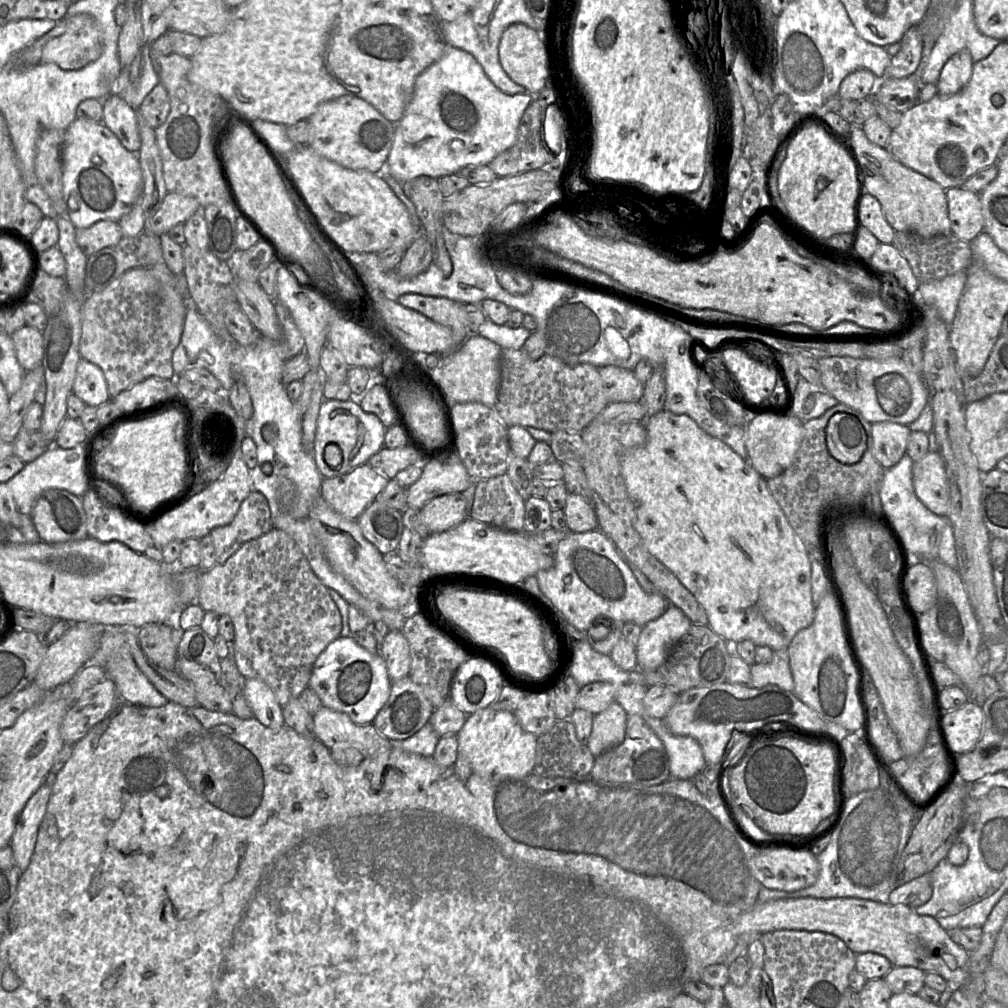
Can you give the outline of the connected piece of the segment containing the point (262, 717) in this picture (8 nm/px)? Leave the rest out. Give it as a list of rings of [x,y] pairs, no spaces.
[[[255,678],[246,679],[242,693],[247,704],[253,711],[253,717],[262,725],[270,728],[279,728],[284,726],[283,707],[278,703],[275,694],[266,683]]]

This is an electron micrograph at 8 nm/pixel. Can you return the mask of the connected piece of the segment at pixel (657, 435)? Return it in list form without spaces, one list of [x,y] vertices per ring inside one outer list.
[[[662,410],[644,420],[647,440],[643,446],[625,451],[620,458],[621,474],[629,496],[635,505],[634,528],[648,551],[662,562],[694,595],[708,616],[708,626],[725,641],[750,640],[773,651],[787,649],[794,636],[809,627],[814,620],[815,606],[811,592],[811,561],[803,544],[795,534],[785,514],[772,496],[764,479],[748,462],[721,440],[704,432],[687,415]]]

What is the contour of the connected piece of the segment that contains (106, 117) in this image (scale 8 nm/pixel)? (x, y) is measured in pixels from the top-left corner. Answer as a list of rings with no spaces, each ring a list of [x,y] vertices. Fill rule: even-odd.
[[[110,94],[103,99],[103,121],[121,141],[122,145],[130,152],[137,153],[141,147],[137,117],[135,110],[119,95]]]

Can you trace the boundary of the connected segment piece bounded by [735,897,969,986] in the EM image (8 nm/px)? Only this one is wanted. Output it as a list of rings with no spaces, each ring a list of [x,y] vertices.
[[[803,897],[803,898],[778,899],[778,900],[770,900],[763,903],[756,903],[751,910],[745,912],[740,916],[735,926],[735,934],[737,936],[741,936],[744,934],[761,935],[763,933],[771,932],[775,930],[805,930],[805,931],[811,931],[811,932],[820,931],[820,932],[833,934],[838,938],[840,938],[847,945],[847,947],[850,950],[852,950],[855,954],[865,953],[865,952],[873,952],[873,953],[881,954],[891,962],[892,967],[908,966],[908,967],[918,968],[920,970],[923,970],[924,972],[934,972],[936,974],[939,974],[941,977],[943,977],[948,982],[949,985],[963,986],[967,982],[969,977],[969,952],[963,949],[956,942],[954,942],[949,936],[948,931],[943,929],[936,919],[928,915],[917,914],[915,910],[911,908],[909,905],[904,905],[904,904],[891,905],[889,903],[883,904],[878,901],[866,900],[866,899],[860,899],[860,898],[825,899],[825,898]]]

